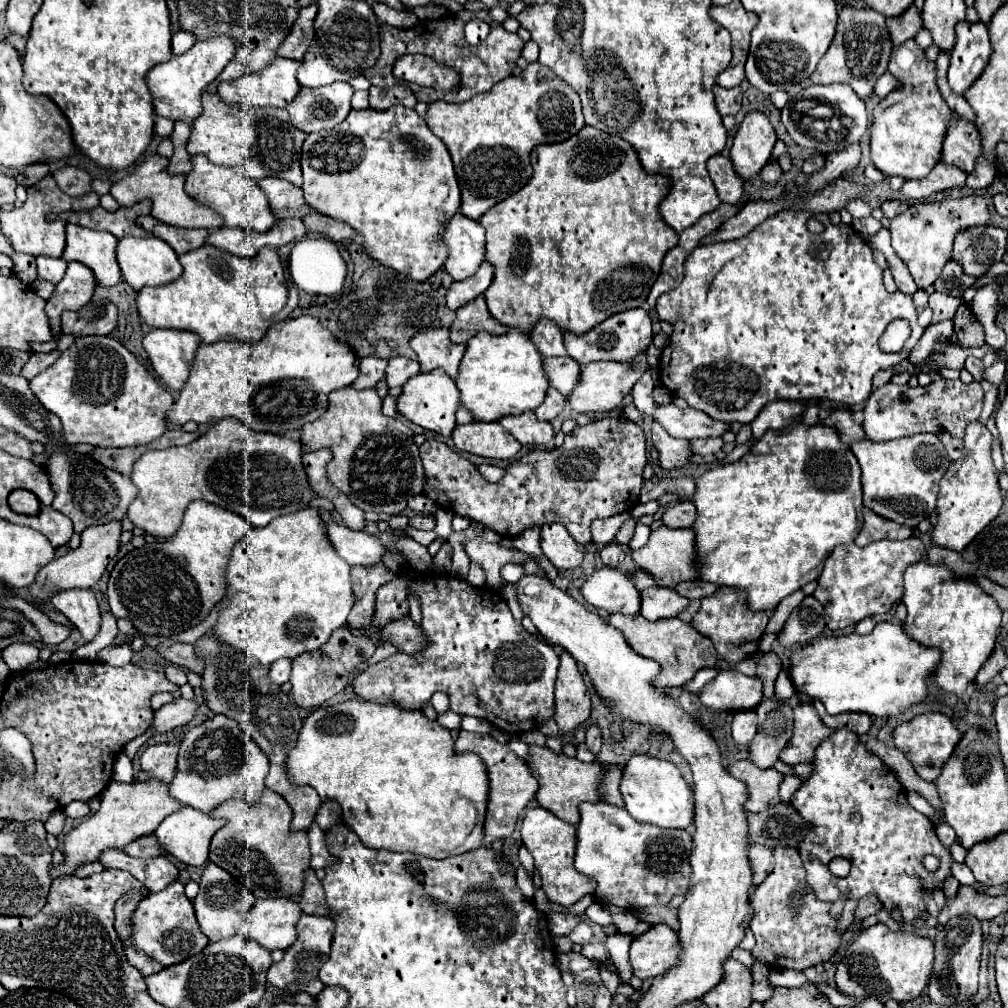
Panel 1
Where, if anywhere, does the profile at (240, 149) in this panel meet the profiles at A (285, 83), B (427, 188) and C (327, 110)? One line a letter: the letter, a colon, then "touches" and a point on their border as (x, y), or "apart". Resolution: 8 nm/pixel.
A: touches (248, 106)
B: touches (299, 161)
C: touches (293, 124)

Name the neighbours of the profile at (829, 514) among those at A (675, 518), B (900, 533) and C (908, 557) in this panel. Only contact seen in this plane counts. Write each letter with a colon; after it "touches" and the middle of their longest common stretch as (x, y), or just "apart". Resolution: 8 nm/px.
A: touches (695, 511)
B: touches (861, 526)
C: touches (829, 554)

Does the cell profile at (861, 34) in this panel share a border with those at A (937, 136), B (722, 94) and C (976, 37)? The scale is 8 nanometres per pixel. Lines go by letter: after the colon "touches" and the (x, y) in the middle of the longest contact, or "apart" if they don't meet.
A: touches (889, 58)
B: apart
C: apart

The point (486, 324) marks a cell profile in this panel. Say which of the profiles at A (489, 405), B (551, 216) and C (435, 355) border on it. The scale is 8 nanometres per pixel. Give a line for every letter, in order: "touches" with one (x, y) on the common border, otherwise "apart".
A: touches (486, 331)
B: touches (492, 315)
C: touches (451, 340)

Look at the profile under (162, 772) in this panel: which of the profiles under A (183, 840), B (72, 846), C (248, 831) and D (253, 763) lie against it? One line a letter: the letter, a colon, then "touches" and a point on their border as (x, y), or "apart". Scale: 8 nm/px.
A: apart
B: touches (157, 780)
C: apart
D: touches (176, 762)

